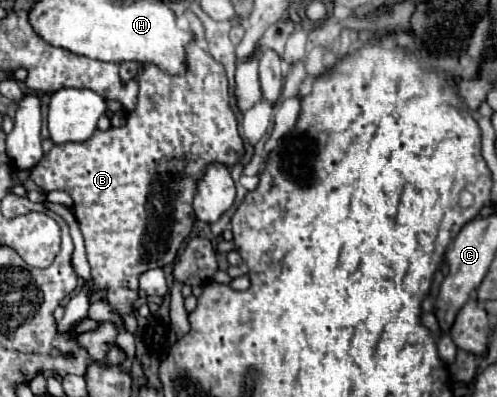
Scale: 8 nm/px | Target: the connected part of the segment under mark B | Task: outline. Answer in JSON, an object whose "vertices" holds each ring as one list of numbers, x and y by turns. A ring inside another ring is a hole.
{"vertices":[[193,42,185,48,185,66,187,72,173,76,161,72,155,64,149,64,139,76,137,108,127,116,123,126,113,126,105,132,95,130,89,140,79,144,69,142,53,146,31,174,31,180,45,192,67,190,73,198,95,290,107,290,105,300,121,312,129,332,135,332,137,328,131,308,139,290,137,278,149,268,163,268,175,260,181,242,193,228,195,216,191,204,205,168,209,164,233,168,245,154,245,146,237,130,237,118,229,106,229,82,223,64]]}

